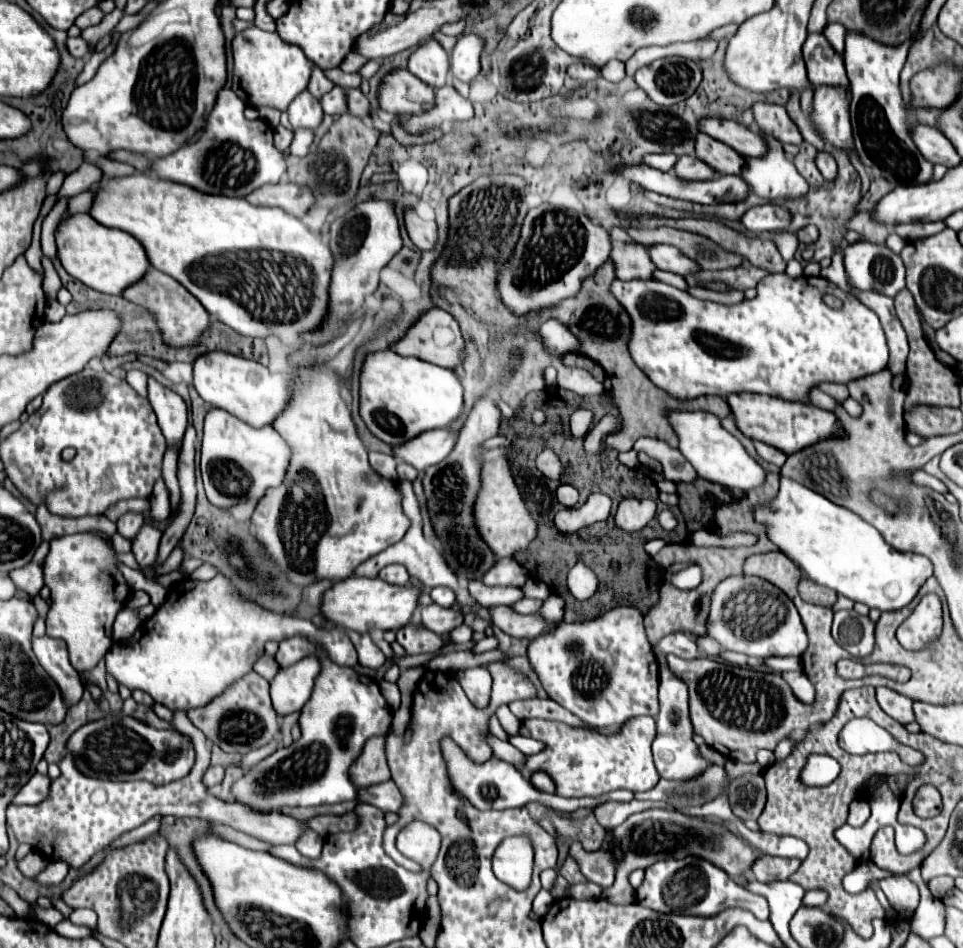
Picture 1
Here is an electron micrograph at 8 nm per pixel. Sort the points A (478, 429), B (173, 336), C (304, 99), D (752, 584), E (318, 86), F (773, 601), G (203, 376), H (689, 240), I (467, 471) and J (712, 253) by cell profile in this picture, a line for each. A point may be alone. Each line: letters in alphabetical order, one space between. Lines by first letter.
A I
B
C
D F
E
G
H J

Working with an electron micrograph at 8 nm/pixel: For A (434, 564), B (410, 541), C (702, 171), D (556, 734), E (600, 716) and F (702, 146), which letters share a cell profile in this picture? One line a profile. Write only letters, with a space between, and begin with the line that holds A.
A B
C
D
E
F

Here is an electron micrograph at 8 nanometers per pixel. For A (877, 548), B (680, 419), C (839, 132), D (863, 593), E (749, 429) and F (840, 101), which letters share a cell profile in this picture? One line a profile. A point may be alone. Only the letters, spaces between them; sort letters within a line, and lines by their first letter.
A D
B
C F
E

